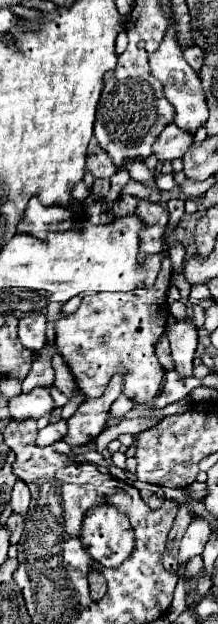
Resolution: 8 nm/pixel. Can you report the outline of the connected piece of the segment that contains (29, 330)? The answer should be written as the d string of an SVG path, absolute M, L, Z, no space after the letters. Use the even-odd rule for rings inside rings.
M39 311L23 313L19 317L19 339L21 339L21 343L27 349L31 349L33 353L41 351L47 345L45 327L47 327L47 319L43 313L39 313Z

